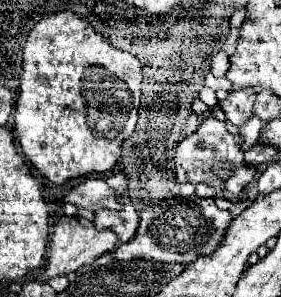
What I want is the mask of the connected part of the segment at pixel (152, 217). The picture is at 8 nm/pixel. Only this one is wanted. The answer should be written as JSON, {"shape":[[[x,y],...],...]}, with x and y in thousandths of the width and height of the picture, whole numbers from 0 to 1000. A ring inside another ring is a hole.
{"shape":[[[701,657],[651,670],[580,670],[566,684],[516,690],[502,704],[495,764],[480,778],[480,798],[452,818],[423,818],[395,865],[416,879],[473,879],[473,872],[530,872],[580,892],[680,892],[701,879],[701,865],[751,859],[808,785],[808,751],[822,751],[822,710],[779,704],[758,670],[708,670]]]}

